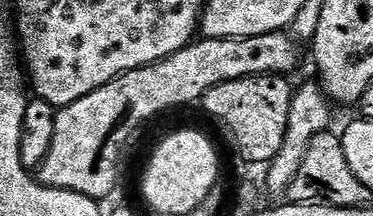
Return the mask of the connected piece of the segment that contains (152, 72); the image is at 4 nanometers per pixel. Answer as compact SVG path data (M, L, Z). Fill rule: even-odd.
M285 30L246 38L202 37L155 64L120 74L115 80L103 84L103 88L95 88L95 92L58 109L55 116L55 136L51 136L51 148L47 152L47 160L43 160L39 171L41 185L56 190L70 190L94 200L102 200L101 198L107 197L117 186L117 157L121 154L121 145L148 118L153 118L164 110L173 110L176 106L189 106L192 102L200 103L207 91L224 82L253 78L257 74L292 75L292 70L301 62L301 47L303 47L302 43Z

